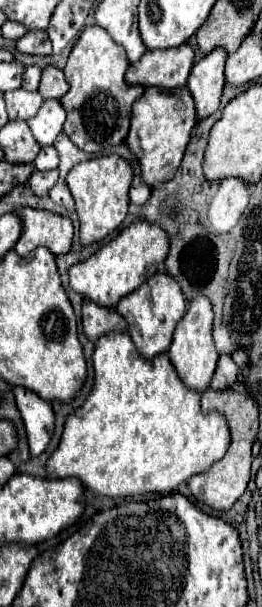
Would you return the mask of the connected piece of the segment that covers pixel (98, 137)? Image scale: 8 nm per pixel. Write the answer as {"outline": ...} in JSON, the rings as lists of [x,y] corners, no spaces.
{"outline":[[[87,26],[73,46],[65,78],[69,82],[69,92],[61,98],[61,106],[67,112],[63,126],[65,136],[83,152],[105,154],[109,148],[119,146],[129,130],[131,106],[143,94],[141,86],[129,86],[123,80],[129,62],[125,50],[111,42],[109,34],[99,26]]]}

